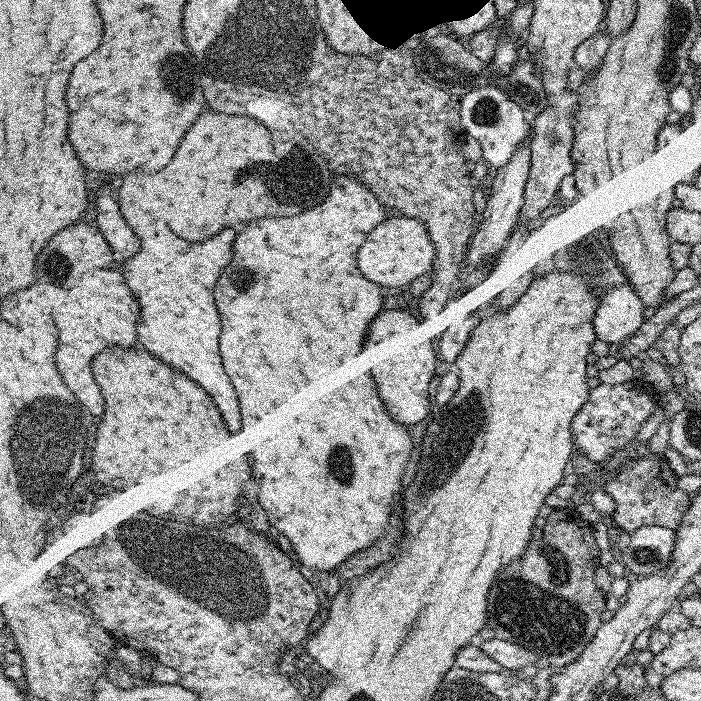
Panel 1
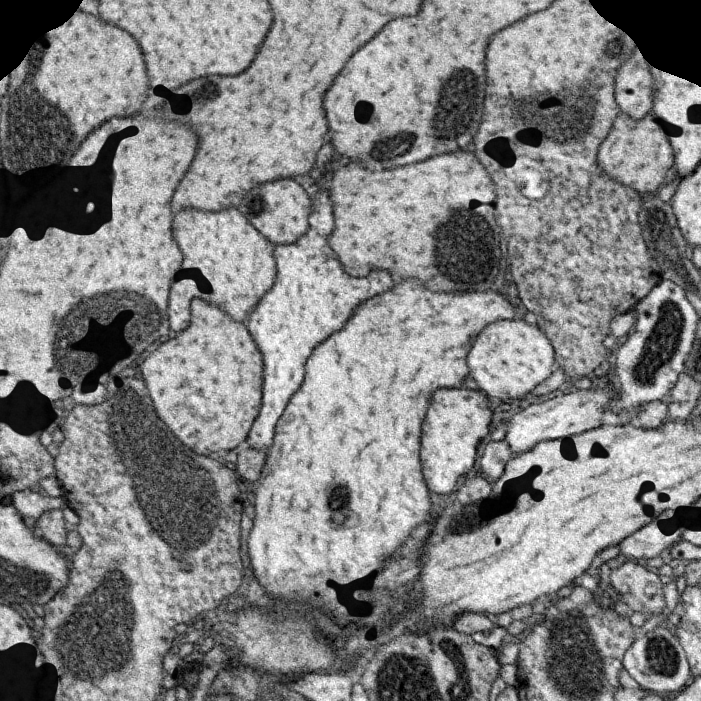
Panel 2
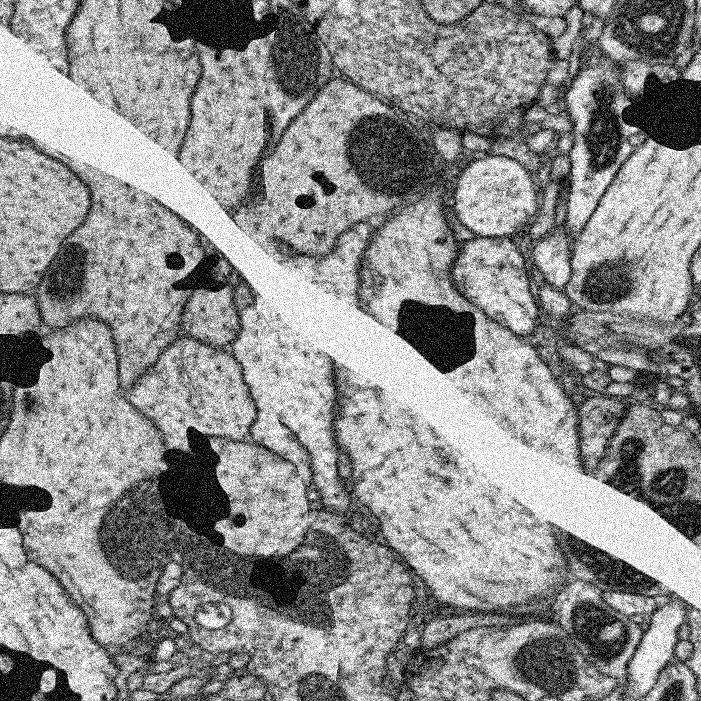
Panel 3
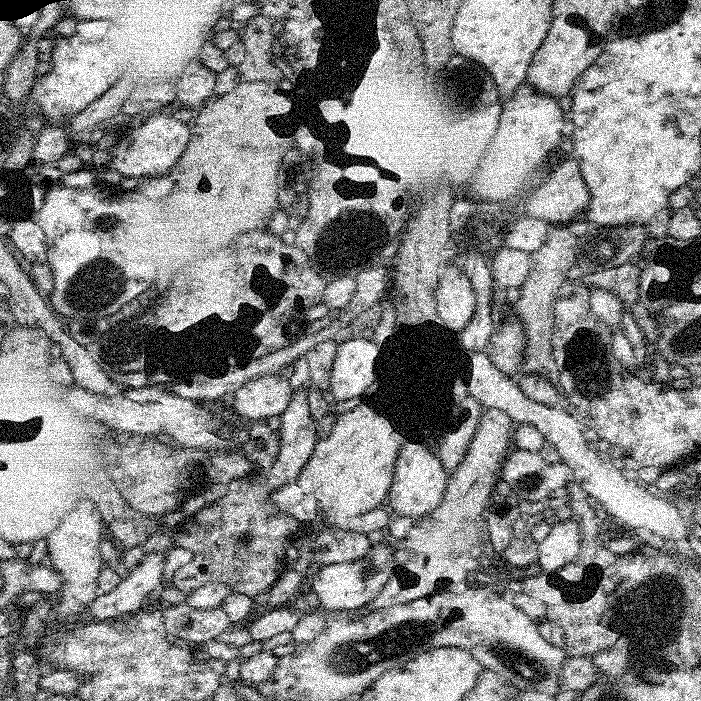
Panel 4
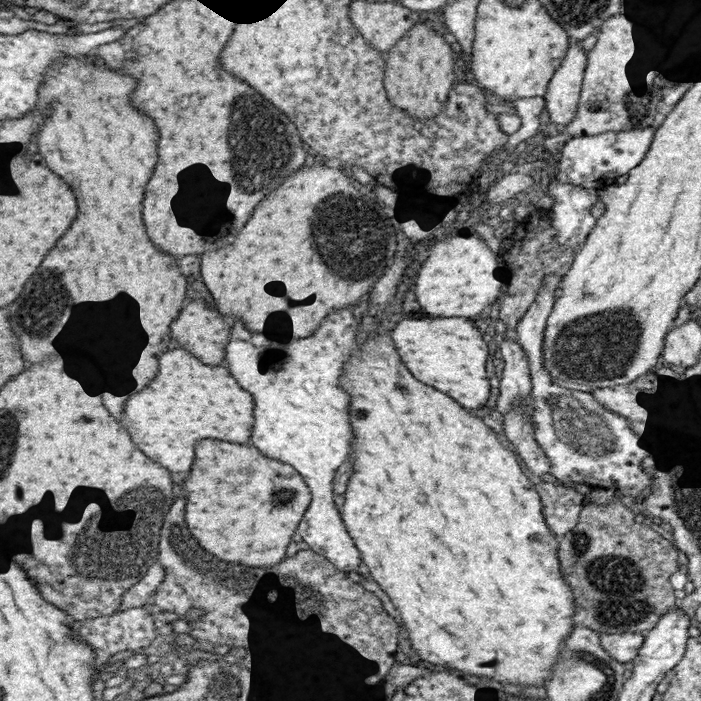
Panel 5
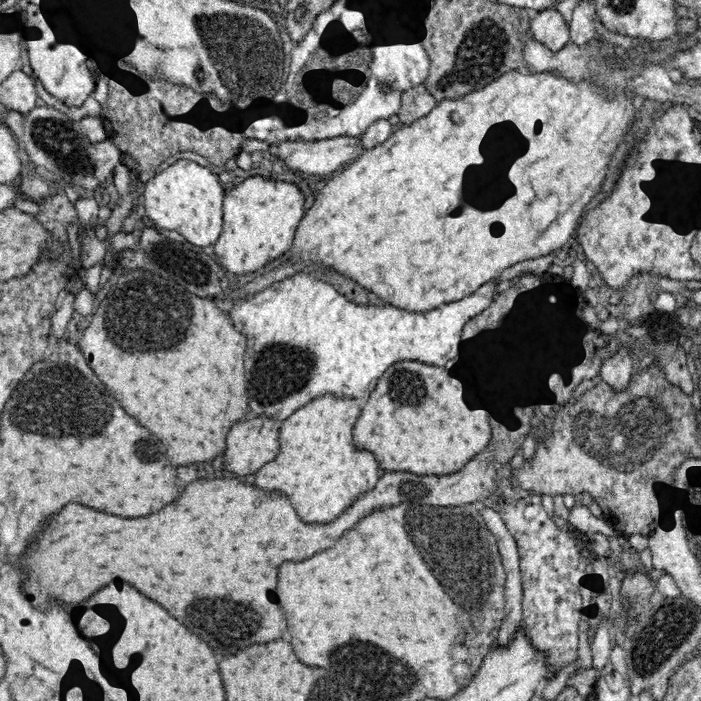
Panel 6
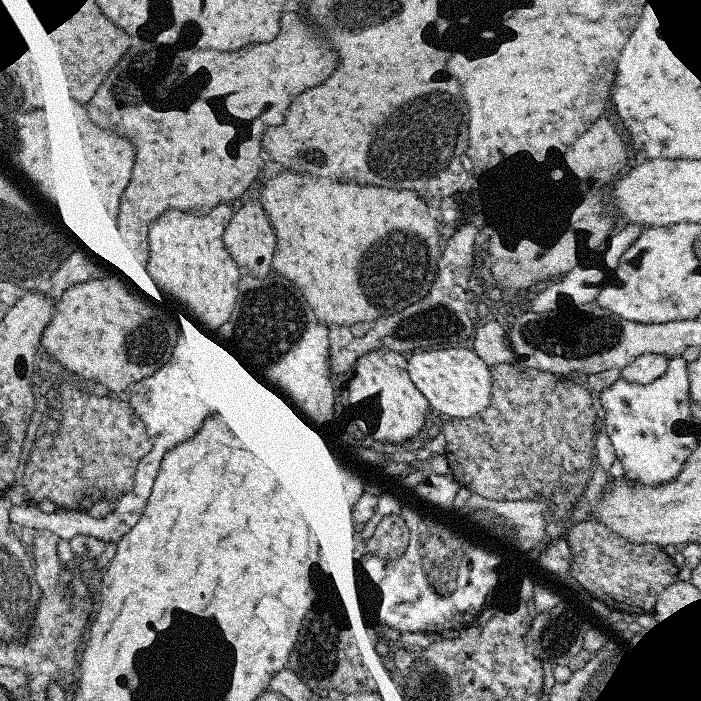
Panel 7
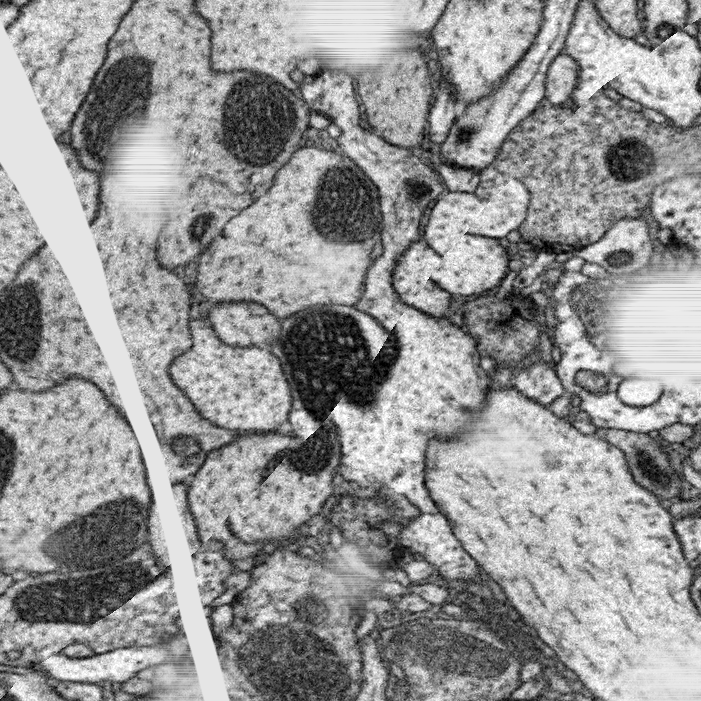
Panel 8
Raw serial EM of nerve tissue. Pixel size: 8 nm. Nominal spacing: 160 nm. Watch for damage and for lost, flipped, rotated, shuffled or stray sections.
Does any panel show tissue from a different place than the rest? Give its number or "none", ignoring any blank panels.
4

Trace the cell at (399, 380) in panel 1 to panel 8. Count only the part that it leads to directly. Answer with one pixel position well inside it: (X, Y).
(459, 264)

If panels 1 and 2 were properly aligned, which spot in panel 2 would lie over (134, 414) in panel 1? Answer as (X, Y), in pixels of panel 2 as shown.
(200, 341)

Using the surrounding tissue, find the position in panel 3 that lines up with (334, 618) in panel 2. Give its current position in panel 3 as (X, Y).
(501, 542)

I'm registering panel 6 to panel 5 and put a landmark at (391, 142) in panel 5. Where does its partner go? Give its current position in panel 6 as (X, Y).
(46, 274)

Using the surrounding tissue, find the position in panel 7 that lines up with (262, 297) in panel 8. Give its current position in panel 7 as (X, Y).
(279, 257)

